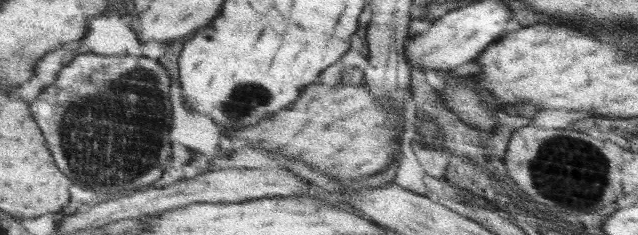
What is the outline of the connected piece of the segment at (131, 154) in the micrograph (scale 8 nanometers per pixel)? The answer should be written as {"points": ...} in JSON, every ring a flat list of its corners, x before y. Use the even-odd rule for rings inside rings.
{"points":[[93,52,78,55,63,68,63,72,59,74,57,82,51,84,45,90,45,94,41,94,41,98,37,102,33,102,33,112,35,112,37,122,41,124,41,128,45,128,45,136,49,140,49,146,53,148,53,154,57,156,57,164,61,164,61,170,69,172,69,176,73,176,75,184,83,184,83,186,89,186,89,188,99,188,96,191,98,193,103,192,103,194,99,194,102,197,107,196,105,192,109,192,112,195,113,192,131,192,133,194,133,192,153,186,153,182,161,180,171,162,171,158,173,158,171,78,159,60,151,59,147,56,135,56,135,54,109,56]]}

